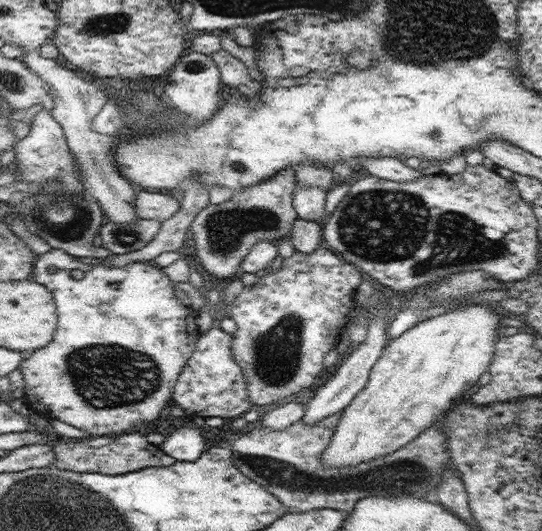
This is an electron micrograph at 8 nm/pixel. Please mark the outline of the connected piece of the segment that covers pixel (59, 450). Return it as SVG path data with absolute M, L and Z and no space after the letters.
M133 432L129 434L121 434L117 436L112 443L101 447L90 447L84 440L73 440L67 443L58 441L52 442L52 448L56 452L56 463L60 469L86 472L86 473L103 473L104 475L120 475L133 471L140 471L145 467L168 467L172 465L176 459L166 455L162 451L161 446L151 444L147 441L147 437Z

